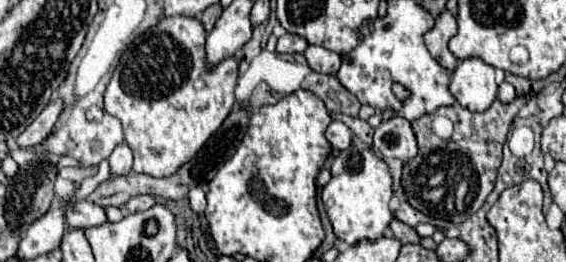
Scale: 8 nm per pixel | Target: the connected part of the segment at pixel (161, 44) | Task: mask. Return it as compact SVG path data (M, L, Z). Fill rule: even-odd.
M167 17L167 19L163 19L159 25L155 25L155 27L151 27L149 31L145 31L141 37L137 37L135 41L133 41L133 45L123 53L123 57L121 57L121 61L119 61L119 65L117 65L117 69L115 69L115 73L113 73L113 77L111 77L111 81L109 81L109 85L107 85L107 91L105 91L105 111L109 113L109 115L113 115L113 117L117 117L121 123L123 123L123 133L125 133L125 141L127 141L127 145L131 147L131 151L133 151L133 157L135 157L135 163L133 163L133 171L135 173L147 173L147 175L151 175L153 177L168 177L174 174L179 167L181 167L183 164L188 162L189 160L193 159L197 155L197 151L205 145L205 141L219 129L219 125L225 121L225 117L227 117L227 113L231 111L231 107L233 107L233 103L235 103L235 93L233 93L233 89L235 89L235 85L237 85L237 73L239 73L239 63L233 59L233 57L229 57L229 59L225 59L225 61L221 61L213 71L209 71L207 69L207 63L203 61L203 49L205 49L205 29L203 29L203 25L201 25L201 21L199 19L193 19L193 17ZM177 103L197 103L197 105L201 105L201 107L177 107ZM171 105L173 107L177 107L179 109L179 119L171 119ZM191 111L199 111L197 113L197 117L191 117Z

